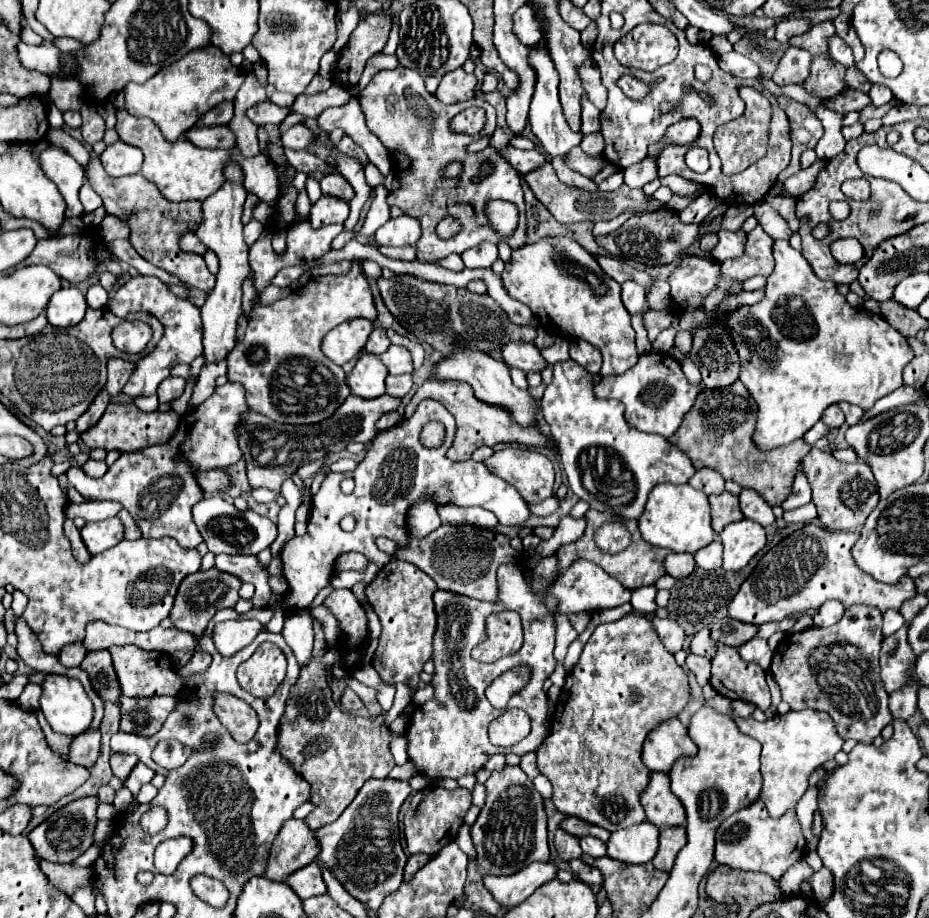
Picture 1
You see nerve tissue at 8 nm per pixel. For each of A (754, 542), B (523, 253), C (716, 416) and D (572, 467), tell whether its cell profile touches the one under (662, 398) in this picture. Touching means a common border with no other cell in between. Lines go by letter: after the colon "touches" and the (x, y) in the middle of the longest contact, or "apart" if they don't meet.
A: apart
B: touches (622, 372)
C: touches (686, 415)
D: touches (623, 412)

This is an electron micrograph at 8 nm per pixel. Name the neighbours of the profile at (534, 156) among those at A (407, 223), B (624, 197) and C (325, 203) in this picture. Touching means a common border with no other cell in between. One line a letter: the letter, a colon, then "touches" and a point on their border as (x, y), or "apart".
A: apart
B: touches (535, 168)
C: apart

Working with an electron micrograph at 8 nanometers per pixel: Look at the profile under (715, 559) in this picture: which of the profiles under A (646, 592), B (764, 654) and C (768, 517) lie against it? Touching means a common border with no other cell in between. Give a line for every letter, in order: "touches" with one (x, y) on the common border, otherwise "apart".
A: apart
B: apart
C: apart

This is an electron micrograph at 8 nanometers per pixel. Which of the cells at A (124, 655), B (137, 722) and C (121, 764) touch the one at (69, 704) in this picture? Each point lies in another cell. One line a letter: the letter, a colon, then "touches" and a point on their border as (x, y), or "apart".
A: apart
B: apart
C: apart

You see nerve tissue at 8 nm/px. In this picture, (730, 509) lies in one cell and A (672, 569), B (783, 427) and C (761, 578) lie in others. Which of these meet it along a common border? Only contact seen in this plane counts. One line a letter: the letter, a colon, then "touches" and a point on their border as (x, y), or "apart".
A: apart
B: apart
C: apart

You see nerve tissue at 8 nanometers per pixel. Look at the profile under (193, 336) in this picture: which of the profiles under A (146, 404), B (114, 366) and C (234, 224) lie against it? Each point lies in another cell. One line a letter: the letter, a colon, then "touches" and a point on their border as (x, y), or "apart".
A: touches (144, 395)
B: touches (129, 377)
C: touches (201, 330)

